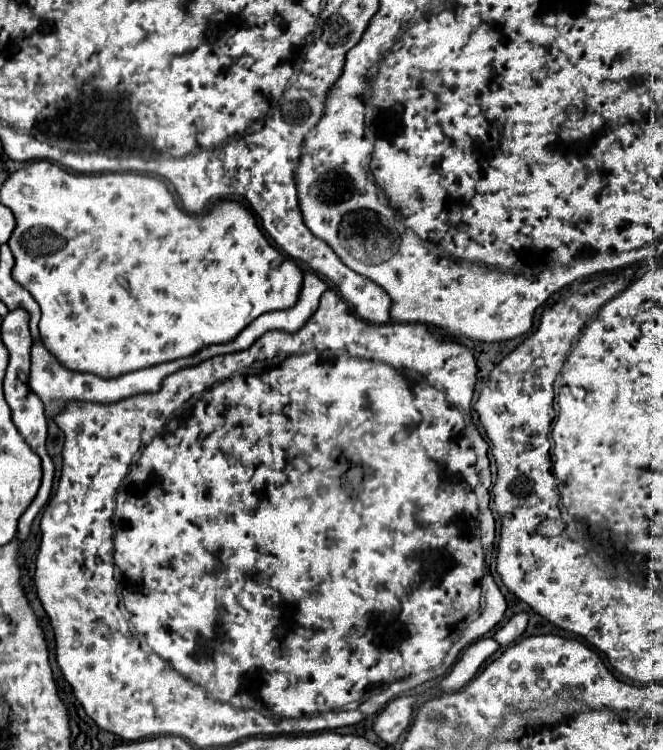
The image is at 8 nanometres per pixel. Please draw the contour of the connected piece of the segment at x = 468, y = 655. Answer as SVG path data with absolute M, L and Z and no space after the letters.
M481 637L475 643L471 643L461 659L453 665L453 669L445 675L445 679L441 681L441 691L455 691L461 689L463 685L467 685L477 671L481 669L481 665L499 649L499 643L493 637Z

